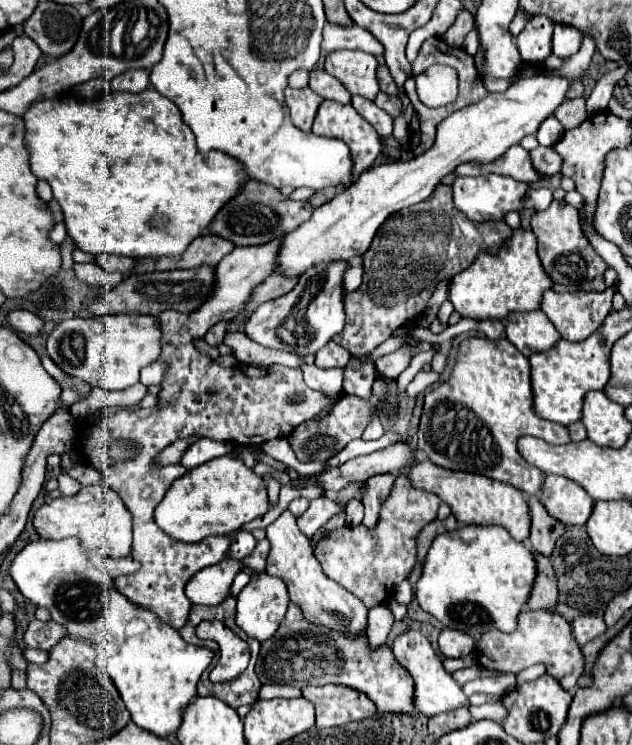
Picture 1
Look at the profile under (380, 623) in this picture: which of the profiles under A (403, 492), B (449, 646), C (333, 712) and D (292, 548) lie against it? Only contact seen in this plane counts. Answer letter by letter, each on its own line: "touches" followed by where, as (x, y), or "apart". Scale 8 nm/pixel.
A: touches (376, 605)
B: apart
C: apart
D: touches (366, 619)

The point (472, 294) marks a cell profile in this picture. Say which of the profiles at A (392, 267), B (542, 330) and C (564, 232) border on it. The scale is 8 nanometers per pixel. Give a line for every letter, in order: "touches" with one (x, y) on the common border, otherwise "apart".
A: touches (487, 250)
B: touches (520, 311)
C: touches (539, 258)

